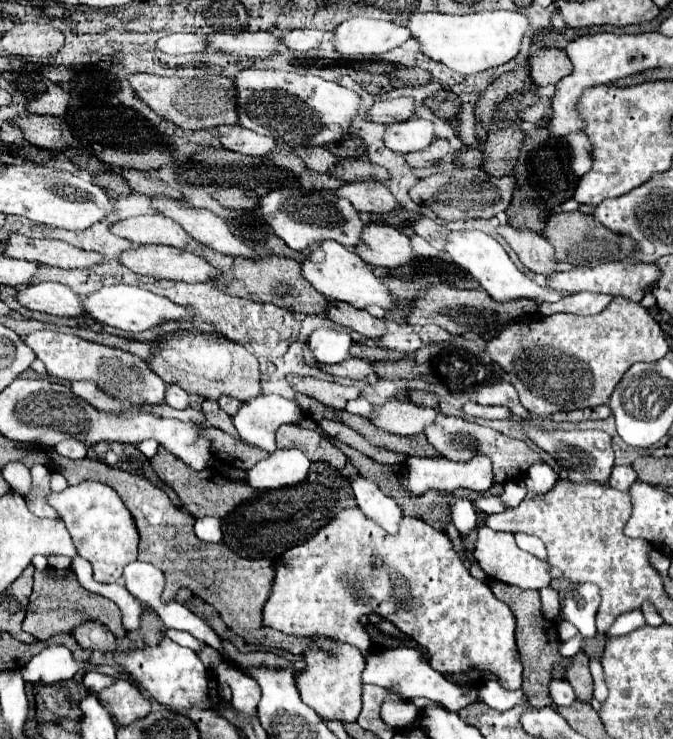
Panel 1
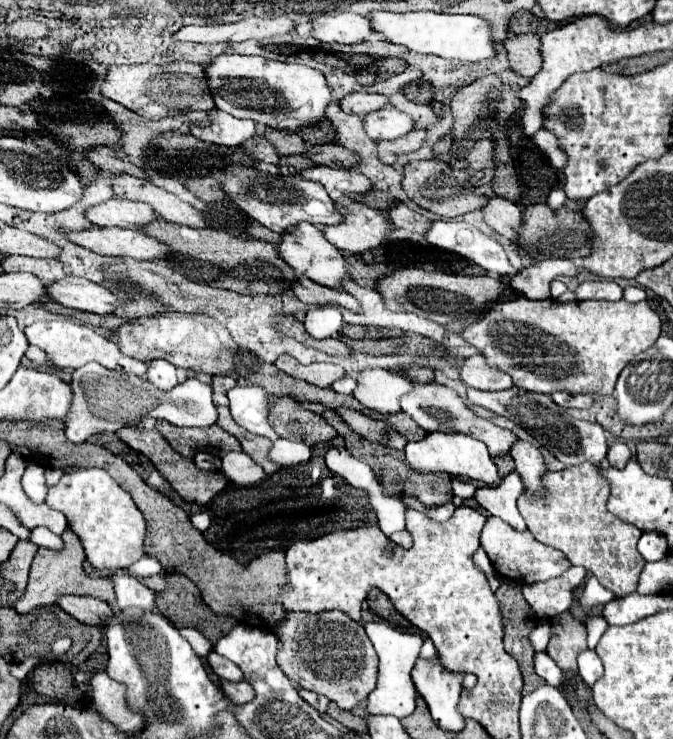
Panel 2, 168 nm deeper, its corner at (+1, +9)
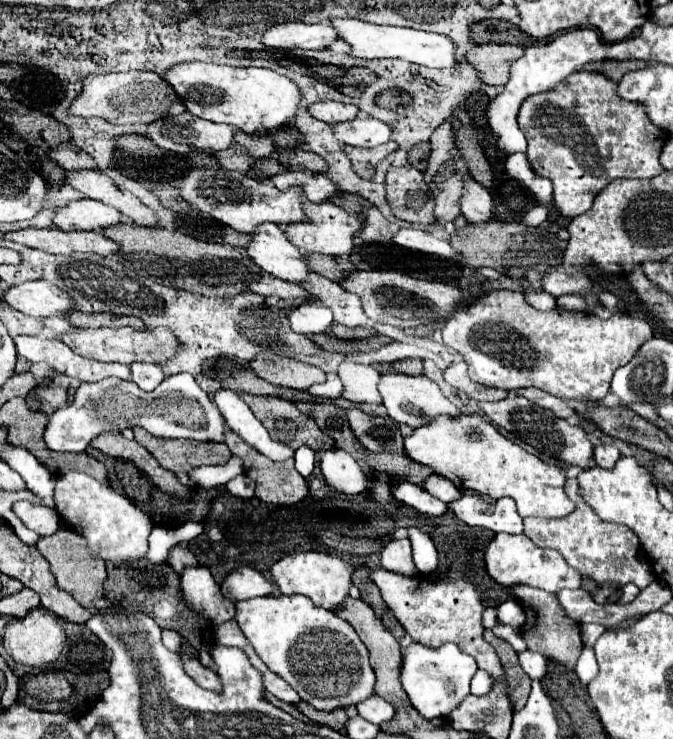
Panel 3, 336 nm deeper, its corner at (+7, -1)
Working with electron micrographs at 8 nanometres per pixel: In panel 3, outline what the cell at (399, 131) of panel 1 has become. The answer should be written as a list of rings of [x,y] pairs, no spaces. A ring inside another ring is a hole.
[[[358,116],[350,122],[340,122],[334,126],[336,138],[348,146],[360,146],[360,148],[374,148],[390,140],[392,128],[376,120],[372,116]]]

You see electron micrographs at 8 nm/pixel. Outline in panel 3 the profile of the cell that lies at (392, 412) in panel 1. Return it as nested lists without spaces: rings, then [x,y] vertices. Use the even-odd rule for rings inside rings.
[[[344,362],[338,368],[338,376],[344,384],[342,398],[356,404],[382,404],[382,396],[378,392],[380,372],[376,368]]]

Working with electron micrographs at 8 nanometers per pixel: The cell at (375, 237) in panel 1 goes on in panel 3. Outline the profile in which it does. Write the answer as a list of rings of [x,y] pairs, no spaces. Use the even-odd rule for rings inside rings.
[[[306,202],[304,206],[306,216],[310,218],[308,224],[296,222],[284,228],[284,232],[288,234],[288,238],[300,246],[300,250],[304,252],[318,252],[318,254],[328,254],[328,256],[350,256],[354,250],[354,238],[360,234],[360,230],[364,228],[362,220],[348,214],[344,208],[332,204],[332,202],[322,202],[322,204],[312,204]]]

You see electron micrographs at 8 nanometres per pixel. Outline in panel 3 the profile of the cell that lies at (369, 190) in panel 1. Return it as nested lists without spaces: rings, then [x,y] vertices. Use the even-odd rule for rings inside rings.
[[[286,170],[282,174],[272,176],[270,182],[278,190],[286,190],[286,188],[292,188],[292,186],[300,186],[304,190],[304,194],[306,194],[306,200],[310,200],[314,204],[326,202],[326,200],[330,200],[332,196],[336,196],[340,192],[338,184],[332,182],[328,176],[314,174],[310,170],[300,170],[300,172]]]

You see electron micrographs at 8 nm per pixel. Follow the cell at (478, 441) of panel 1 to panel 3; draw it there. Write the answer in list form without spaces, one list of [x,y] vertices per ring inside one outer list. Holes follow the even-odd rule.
[[[388,372],[388,374],[382,374],[378,390],[384,398],[382,404],[386,406],[388,416],[400,424],[408,424],[410,428],[426,426],[428,422],[432,422],[438,416],[450,416],[450,418],[460,416],[460,410],[440,392],[438,384],[428,380],[426,376],[406,376],[406,374],[398,374],[398,372]]]

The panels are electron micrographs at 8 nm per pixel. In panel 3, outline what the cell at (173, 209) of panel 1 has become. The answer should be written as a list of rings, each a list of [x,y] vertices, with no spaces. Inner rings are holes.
[[[92,170],[66,172],[66,184],[84,192],[86,198],[100,200],[108,206],[118,208],[122,214],[130,216],[140,226],[156,226],[158,224],[154,210],[150,210],[146,204],[142,204],[132,192],[116,186],[116,182],[102,172],[92,172]]]

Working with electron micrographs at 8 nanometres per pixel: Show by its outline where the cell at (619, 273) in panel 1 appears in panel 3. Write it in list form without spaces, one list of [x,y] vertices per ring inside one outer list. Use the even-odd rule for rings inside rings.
[[[570,294],[570,296],[562,296],[558,298],[558,306],[560,308],[566,308],[566,310],[572,310],[572,312],[588,312],[588,302],[582,298],[582,296],[576,296],[576,294]]]

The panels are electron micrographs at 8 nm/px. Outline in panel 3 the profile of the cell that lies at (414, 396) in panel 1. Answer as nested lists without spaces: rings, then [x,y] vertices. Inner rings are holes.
[[[412,358],[412,360],[400,360],[392,364],[396,372],[400,374],[408,374],[408,376],[422,376],[422,360]]]

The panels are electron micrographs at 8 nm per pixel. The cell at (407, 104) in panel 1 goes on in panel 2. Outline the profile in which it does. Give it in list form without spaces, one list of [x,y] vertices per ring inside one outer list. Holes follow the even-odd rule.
[[[358,92],[358,94],[346,94],[340,100],[342,112],[356,114],[356,116],[366,116],[368,112],[380,110],[388,106],[388,98],[382,94],[368,94],[368,92]]]

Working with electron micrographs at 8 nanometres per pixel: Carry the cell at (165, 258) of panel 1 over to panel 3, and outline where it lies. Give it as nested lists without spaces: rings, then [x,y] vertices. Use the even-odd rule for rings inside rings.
[[[26,228],[20,232],[10,232],[6,234],[6,238],[18,244],[26,244],[30,248],[62,256],[70,256],[74,252],[116,256],[120,250],[118,242],[106,238],[102,232],[62,232],[58,228],[44,228],[44,230]]]

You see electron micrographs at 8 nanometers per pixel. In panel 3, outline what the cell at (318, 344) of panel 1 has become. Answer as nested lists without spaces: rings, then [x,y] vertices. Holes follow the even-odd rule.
[[[306,302],[294,310],[290,310],[290,326],[298,334],[312,336],[312,334],[324,334],[332,326],[332,314],[330,308],[322,302]]]

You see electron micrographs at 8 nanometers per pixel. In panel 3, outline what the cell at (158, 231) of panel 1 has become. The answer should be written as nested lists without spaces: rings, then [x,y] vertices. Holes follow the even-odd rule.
[[[76,200],[68,206],[60,208],[54,216],[54,224],[64,232],[102,232],[102,228],[110,228],[122,222],[122,214],[112,206],[106,206],[98,200]]]

